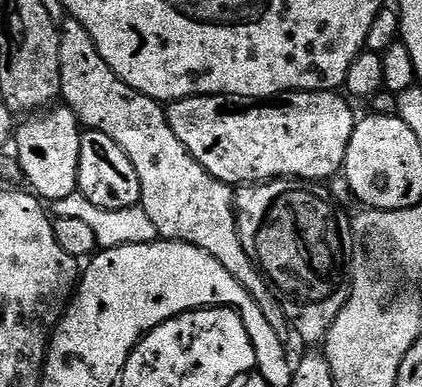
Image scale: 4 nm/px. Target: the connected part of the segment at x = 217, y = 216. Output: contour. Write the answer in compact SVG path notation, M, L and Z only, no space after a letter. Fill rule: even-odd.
M66 18L60 24L59 30L61 33L60 98L63 100L64 106L73 110L82 128L107 133L107 137L111 137L111 141L115 141L115 145L119 145L119 149L123 149L123 153L127 153L131 165L135 165L135 173L139 173L139 185L141 186L139 205L147 213L147 217L151 217L158 236L165 241L190 243L203 249L211 257L215 257L215 261L219 261L219 265L223 265L223 269L227 269L227 273L231 273L231 277L235 277L235 281L239 281L239 285L243 285L243 289L247 289L247 293L255 301L255 305L259 305L263 317L267 317L267 325L271 325L271 329L275 329L275 333L282 341L288 340L291 328L289 318L283 313L283 305L279 305L277 294L273 292L268 281L261 276L260 271L251 261L251 257L247 257L247 249L243 249L243 241L239 241L234 188L228 183L219 181L215 176L208 175L203 169L203 165L199 165L199 161L195 161L195 157L191 157L191 153L183 145L183 141L179 141L179 137L175 137L175 129L171 129L166 108L158 100L147 97L136 91L131 85L124 83L111 69L111 65L107 65L107 61L103 61L103 57L91 41L87 29L83 29L83 25L79 25L77 19Z

